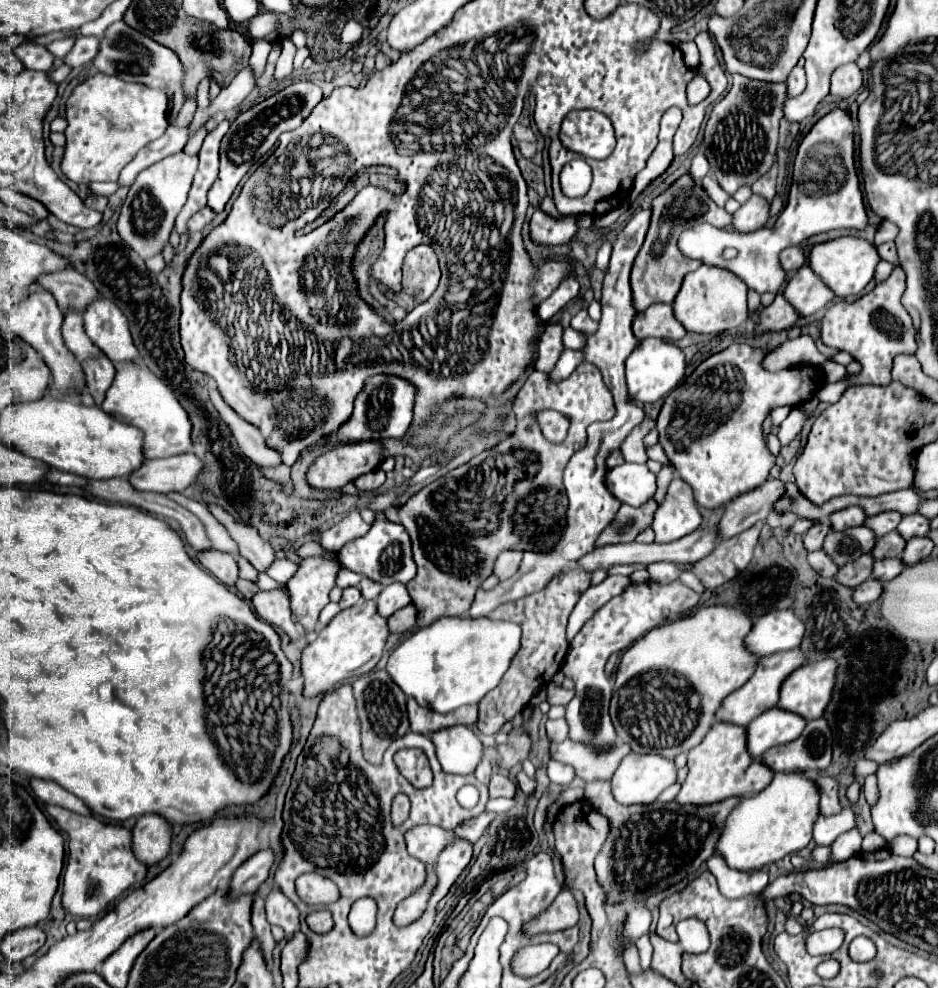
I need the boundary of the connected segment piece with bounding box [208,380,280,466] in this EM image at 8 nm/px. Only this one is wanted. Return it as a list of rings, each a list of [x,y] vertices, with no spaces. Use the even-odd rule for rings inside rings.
[[[210,380],[210,384],[208,384],[208,390],[210,390],[210,398],[212,398],[216,410],[220,412],[220,416],[222,416],[222,418],[226,420],[226,424],[230,426],[230,430],[232,430],[232,434],[234,434],[234,438],[236,438],[240,450],[244,452],[244,456],[248,456],[250,460],[254,460],[254,462],[258,462],[258,464],[262,464],[262,466],[278,466],[278,464],[280,464],[280,456],[266,446],[266,442],[264,442],[262,434],[258,432],[258,428],[252,426],[252,424],[246,424],[246,422],[222,400],[222,396],[218,394],[216,384],[214,384],[212,380]]]

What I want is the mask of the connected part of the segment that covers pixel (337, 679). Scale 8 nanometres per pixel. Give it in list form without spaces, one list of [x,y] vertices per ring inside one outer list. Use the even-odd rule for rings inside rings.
[[[362,600],[352,608],[336,614],[330,624],[320,632],[318,640],[308,644],[302,652],[302,676],[304,676],[304,696],[314,698],[324,694],[336,684],[350,680],[362,674],[362,666],[368,666],[368,672],[378,664],[386,650],[386,640],[390,636],[388,620],[378,614],[374,600]]]

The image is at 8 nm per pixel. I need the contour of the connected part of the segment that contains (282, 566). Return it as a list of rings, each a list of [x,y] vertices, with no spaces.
[[[276,560],[276,562],[272,562],[268,568],[266,568],[266,574],[270,576],[270,578],[274,578],[276,582],[280,582],[280,584],[284,584],[284,582],[288,582],[294,574],[294,568],[296,568],[296,564],[294,562],[290,562],[290,560]]]

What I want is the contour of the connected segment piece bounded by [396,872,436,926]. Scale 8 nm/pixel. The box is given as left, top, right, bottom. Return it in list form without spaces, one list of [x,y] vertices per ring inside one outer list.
[[[430,872],[426,876],[426,884],[398,904],[396,926],[408,926],[414,920],[418,920],[418,916],[422,916],[422,912],[428,906],[428,898],[430,898],[430,892],[434,890],[434,884],[436,884],[436,872]]]

